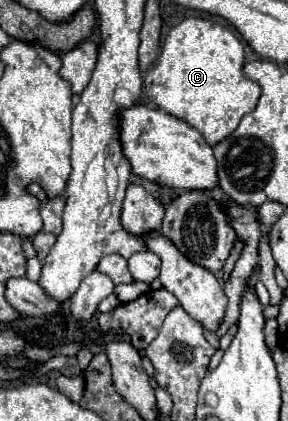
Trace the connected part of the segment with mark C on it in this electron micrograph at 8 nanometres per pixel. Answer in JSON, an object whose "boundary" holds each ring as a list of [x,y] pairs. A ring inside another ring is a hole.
{"boundary":[[[188,17],[166,35],[158,63],[144,79],[144,91],[162,111],[180,117],[198,129],[210,145],[216,145],[232,135],[240,119],[256,107],[262,93],[254,81],[244,77],[242,65],[244,47],[228,27]]]}

